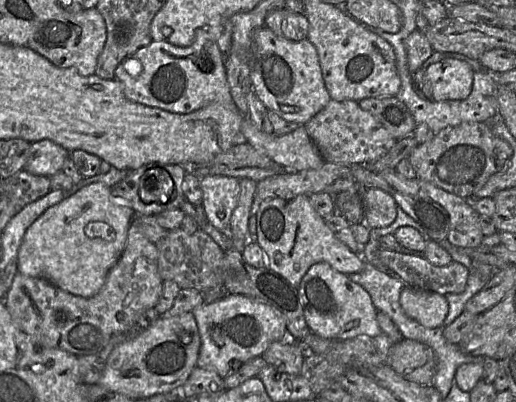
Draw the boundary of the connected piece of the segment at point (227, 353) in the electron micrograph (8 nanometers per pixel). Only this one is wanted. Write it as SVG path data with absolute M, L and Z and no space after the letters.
M226 294L192 312L201 338L197 366L213 370L223 379L247 361L262 356L273 342L287 337L284 316L274 307L246 295Z

